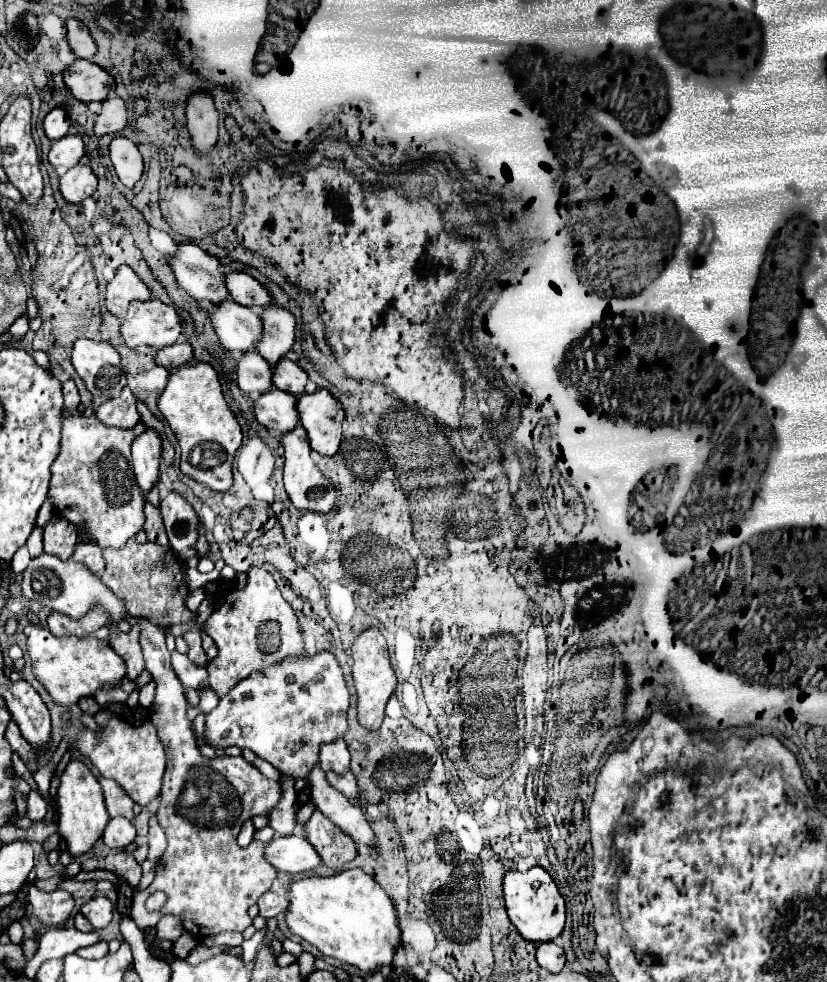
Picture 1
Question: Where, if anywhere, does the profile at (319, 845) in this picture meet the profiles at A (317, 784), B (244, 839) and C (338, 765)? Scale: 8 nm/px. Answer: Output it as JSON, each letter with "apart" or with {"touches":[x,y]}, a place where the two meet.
{"A":{"touches":[337,825]},"B":"apart","C":"apart"}

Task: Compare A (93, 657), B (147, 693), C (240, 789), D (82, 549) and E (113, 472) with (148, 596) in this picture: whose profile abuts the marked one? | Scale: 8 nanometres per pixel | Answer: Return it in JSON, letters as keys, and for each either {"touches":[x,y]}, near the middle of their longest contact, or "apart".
{"A":"apart","B":"apart","C":{"touches":[151,621]},"D":{"touches":[104,561]},"E":{"touches":[119,547]}}

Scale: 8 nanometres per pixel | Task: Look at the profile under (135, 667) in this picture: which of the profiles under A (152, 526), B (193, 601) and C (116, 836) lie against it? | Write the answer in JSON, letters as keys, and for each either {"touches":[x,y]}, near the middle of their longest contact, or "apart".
{"A":"apart","B":"apart","C":"apart"}

